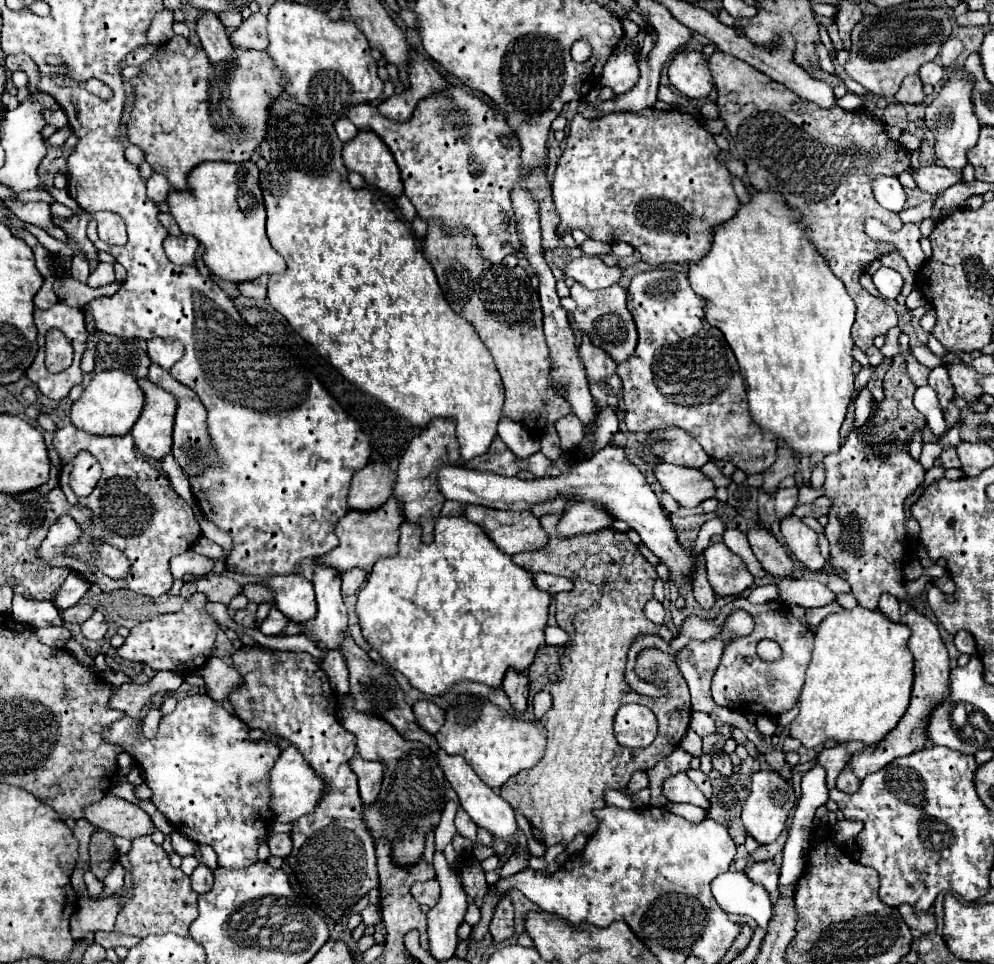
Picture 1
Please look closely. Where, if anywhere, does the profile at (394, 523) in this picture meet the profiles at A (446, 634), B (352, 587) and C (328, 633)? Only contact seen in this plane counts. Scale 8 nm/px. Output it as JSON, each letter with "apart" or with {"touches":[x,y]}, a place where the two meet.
{"A":{"touches":[390,555]},"B":{"touches":[355,567]},"C":{"touches":[328,566]}}

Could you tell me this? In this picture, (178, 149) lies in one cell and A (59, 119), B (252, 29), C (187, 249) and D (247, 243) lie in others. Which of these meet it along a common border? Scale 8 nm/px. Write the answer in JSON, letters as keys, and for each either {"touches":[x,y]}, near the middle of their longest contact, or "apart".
{"A":"apart","B":{"touches":[249,48]},"C":"apart","D":{"touches":[203,162]}}

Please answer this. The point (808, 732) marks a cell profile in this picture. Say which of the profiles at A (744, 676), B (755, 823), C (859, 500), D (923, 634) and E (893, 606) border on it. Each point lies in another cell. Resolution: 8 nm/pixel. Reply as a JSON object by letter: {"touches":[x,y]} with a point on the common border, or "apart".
{"A":{"touches":[807,667]},"B":"apart","C":{"touches":[867,607]},"D":{"touches":[911,688]},"E":{"touches":[887,616]}}

